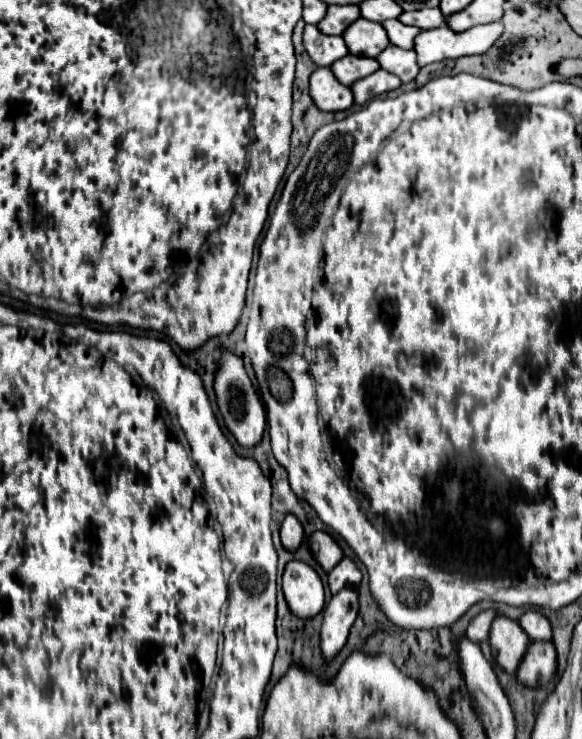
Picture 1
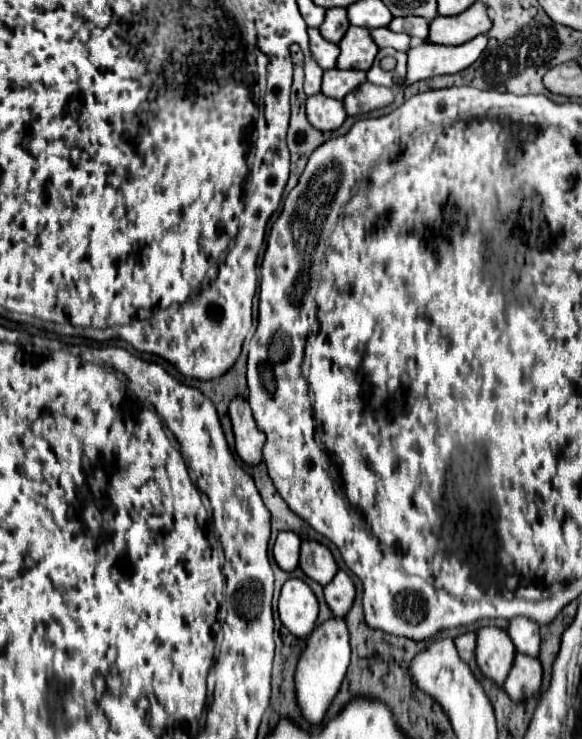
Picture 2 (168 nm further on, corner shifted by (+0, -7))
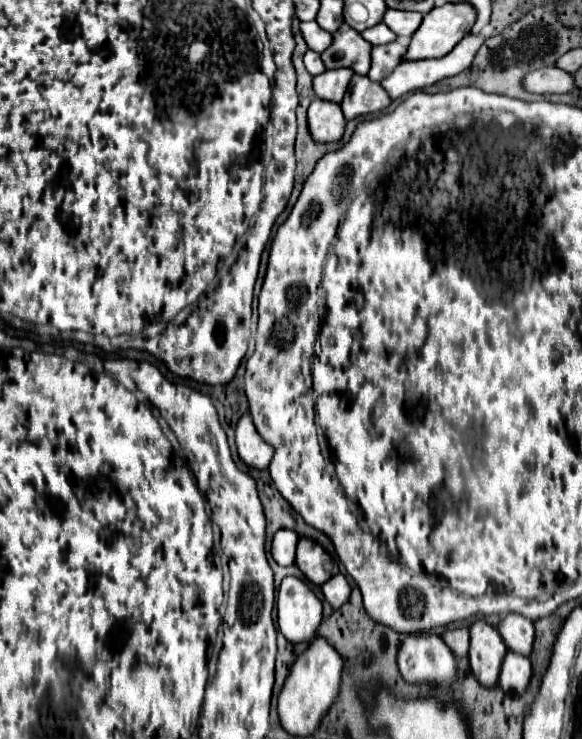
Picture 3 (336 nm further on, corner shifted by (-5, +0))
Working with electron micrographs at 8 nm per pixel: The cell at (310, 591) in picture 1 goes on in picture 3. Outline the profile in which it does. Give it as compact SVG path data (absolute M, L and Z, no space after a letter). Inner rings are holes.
M290 576L278 588L276 616L278 628L288 642L310 642L322 622L322 602L306 582Z

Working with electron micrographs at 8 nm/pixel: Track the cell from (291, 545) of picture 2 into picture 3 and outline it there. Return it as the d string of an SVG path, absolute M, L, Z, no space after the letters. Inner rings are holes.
M286 530L276 532L270 548L274 562L278 566L292 566L296 558L296 544L298 544L298 536L294 536L294 532L286 532Z

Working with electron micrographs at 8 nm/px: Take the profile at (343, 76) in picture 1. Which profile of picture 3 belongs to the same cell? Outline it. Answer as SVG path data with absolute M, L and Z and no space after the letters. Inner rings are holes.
M338 68L338 70L326 70L320 76L314 78L314 94L320 100L328 100L328 102L342 102L342 96L346 94L350 76L354 72L350 72L348 68Z

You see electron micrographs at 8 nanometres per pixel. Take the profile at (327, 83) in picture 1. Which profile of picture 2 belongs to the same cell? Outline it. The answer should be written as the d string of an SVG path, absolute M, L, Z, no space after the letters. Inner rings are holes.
M311 95L307 97L307 117L311 125L321 131L335 131L345 121L345 107L343 101L331 99L327 95Z

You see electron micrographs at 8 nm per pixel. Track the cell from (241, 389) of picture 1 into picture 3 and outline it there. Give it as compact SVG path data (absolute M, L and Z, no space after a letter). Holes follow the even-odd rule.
M244 414L238 420L238 426L236 426L236 448L238 448L240 460L246 466L258 468L258 470L266 470L270 460L272 460L272 454L274 454L274 448L270 448L258 436L258 432L256 432L252 420L250 420L250 414Z

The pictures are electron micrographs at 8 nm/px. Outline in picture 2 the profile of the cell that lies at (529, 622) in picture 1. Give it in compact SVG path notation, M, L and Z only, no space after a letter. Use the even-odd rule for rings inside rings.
M515 617L515 619L511 619L507 633L509 633L509 637L515 643L519 653L539 657L541 637L539 637L539 625L537 623L533 623L527 617Z

